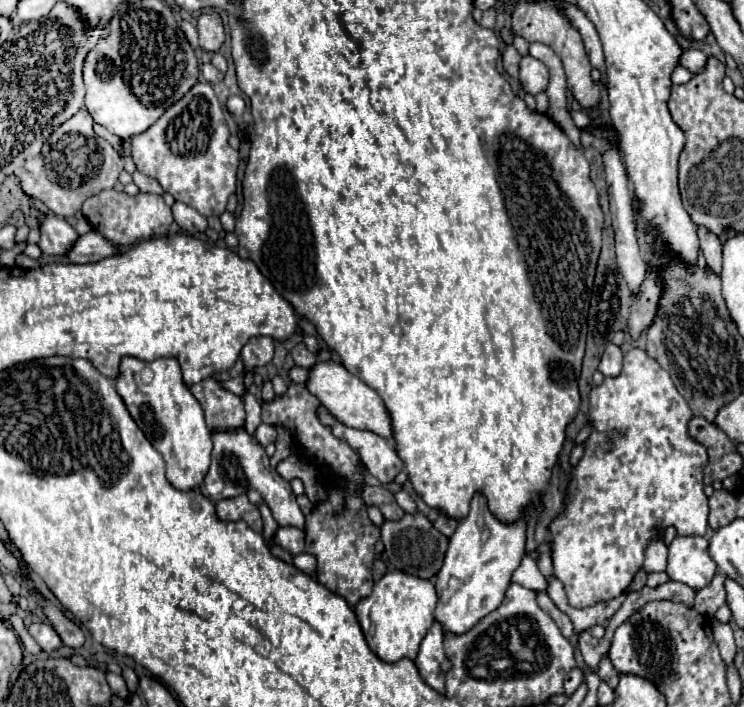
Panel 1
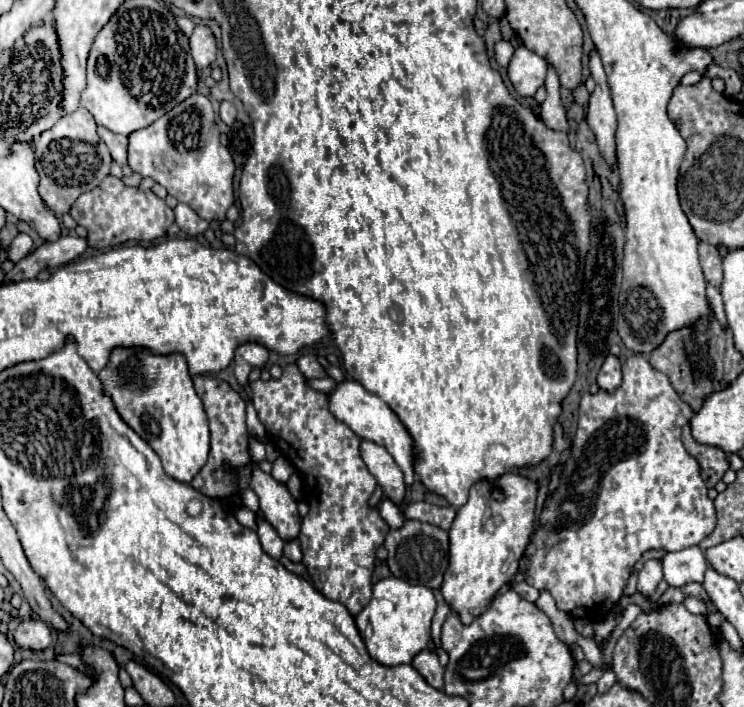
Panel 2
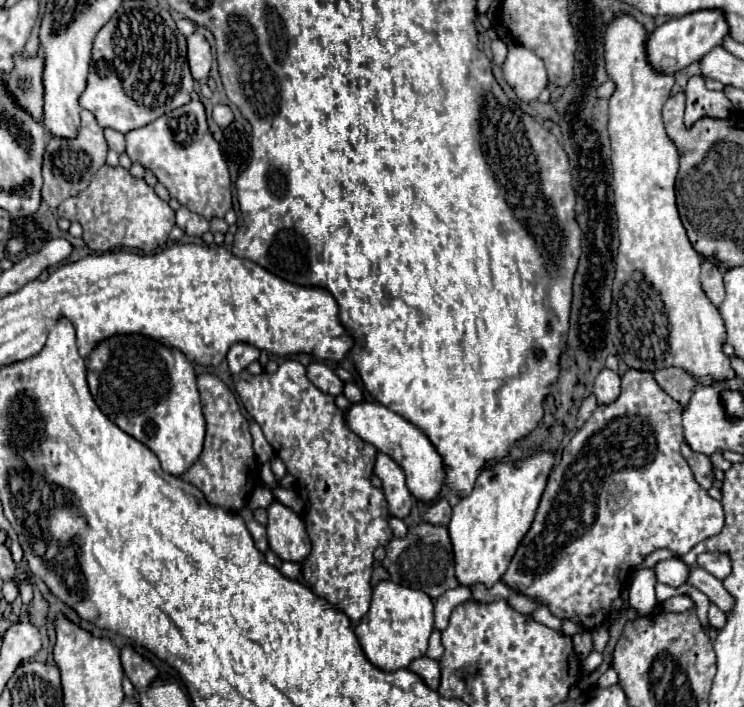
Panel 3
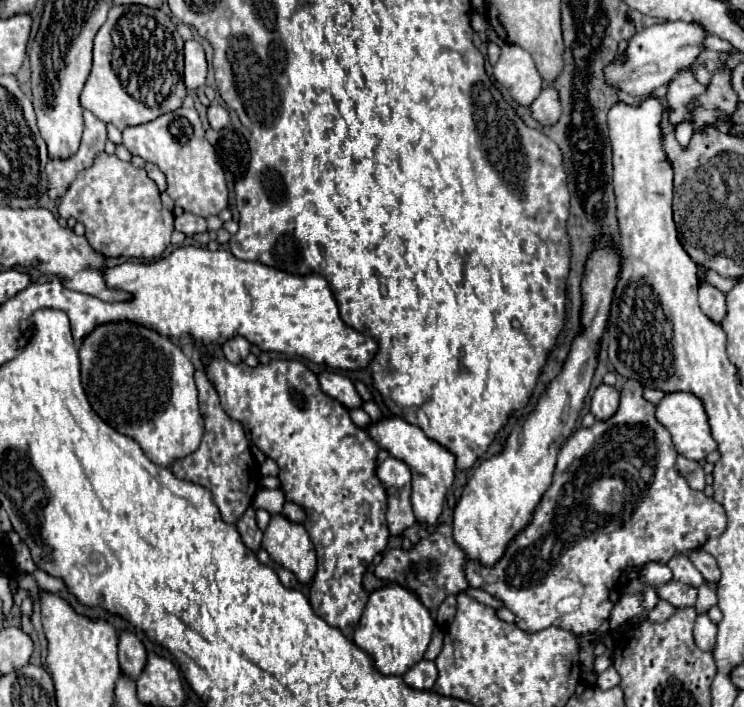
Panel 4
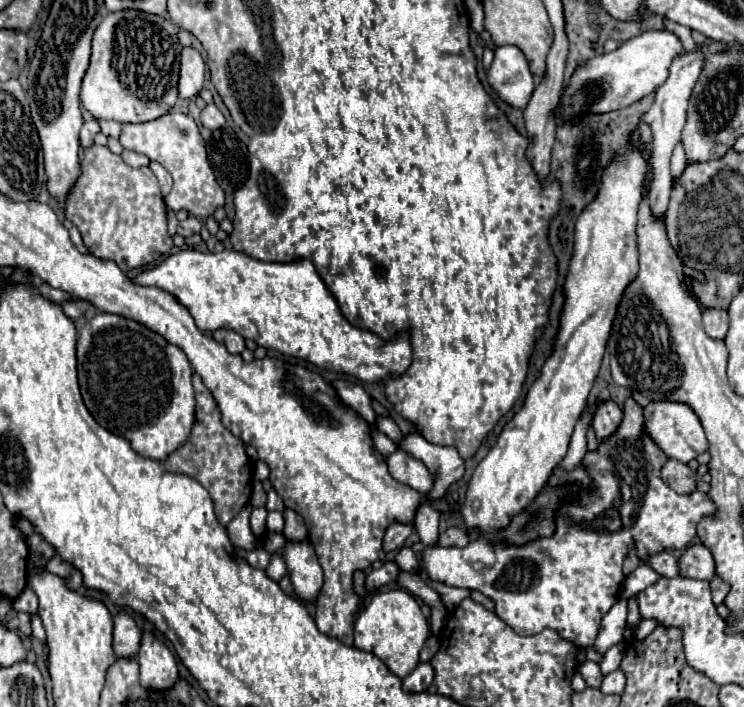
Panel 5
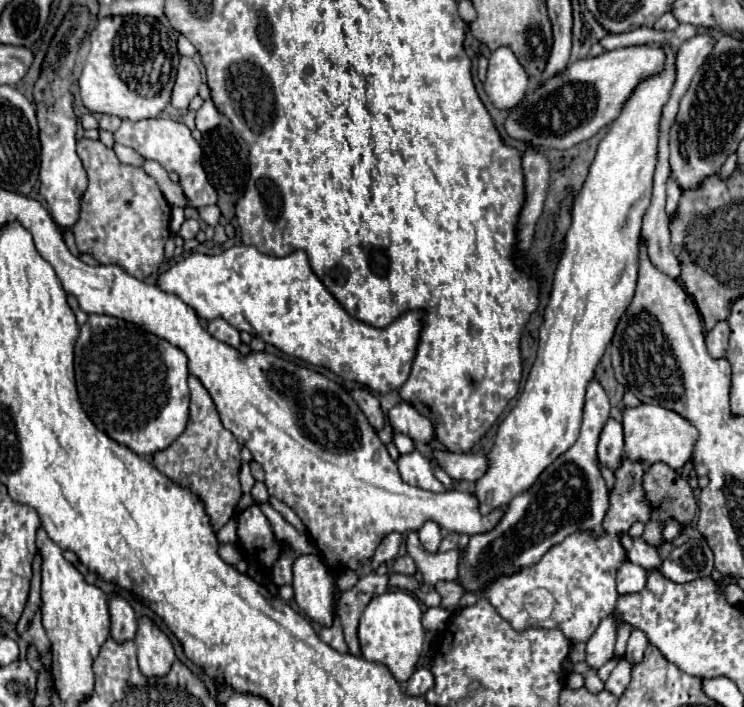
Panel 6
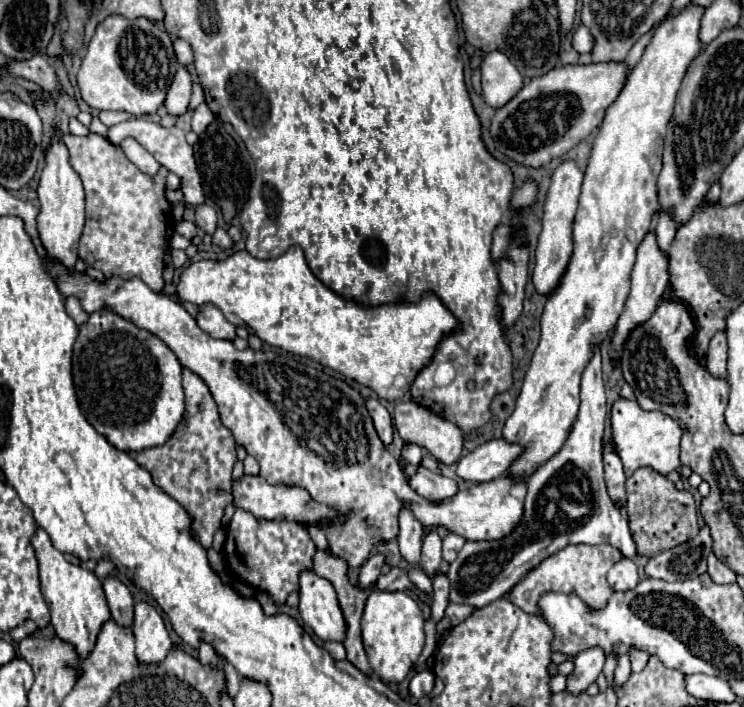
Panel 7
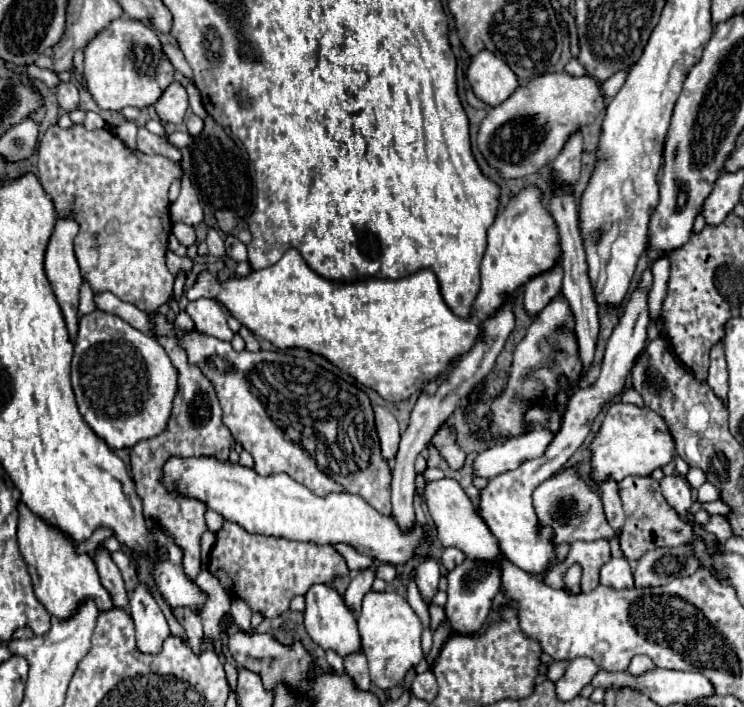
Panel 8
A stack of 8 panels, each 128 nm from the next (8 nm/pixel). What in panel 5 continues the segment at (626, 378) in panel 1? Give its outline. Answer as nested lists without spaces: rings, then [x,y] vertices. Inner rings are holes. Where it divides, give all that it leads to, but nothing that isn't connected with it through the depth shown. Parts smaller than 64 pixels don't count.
[[[628,398],[624,404],[624,418],[616,434],[612,434],[606,442],[598,446],[596,452],[588,452],[584,458],[584,468],[596,482],[596,494],[586,494],[570,504],[562,504],[556,514],[556,532],[552,538],[542,538],[522,548],[516,548],[494,542],[494,538],[490,538],[488,534],[480,536],[464,548],[430,546],[422,550],[424,570],[428,572],[430,580],[438,580],[448,586],[478,590],[488,596],[496,606],[496,616],[500,616],[520,636],[530,636],[542,632],[544,628],[552,628],[566,640],[572,640],[572,644],[588,648],[596,640],[602,616],[618,600],[620,584],[624,580],[622,562],[628,554],[628,546],[634,542],[640,562],[644,562],[646,556],[664,550],[684,550],[696,536],[698,522],[704,516],[716,512],[714,502],[702,492],[692,492],[684,496],[672,492],[658,474],[664,462],[664,452],[644,432],[642,408],[632,398]],[[558,606],[560,612],[554,614],[554,608]]]

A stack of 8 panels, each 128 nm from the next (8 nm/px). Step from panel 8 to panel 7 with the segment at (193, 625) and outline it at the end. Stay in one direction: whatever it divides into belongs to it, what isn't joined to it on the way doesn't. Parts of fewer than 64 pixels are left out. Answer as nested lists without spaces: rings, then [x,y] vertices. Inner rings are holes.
[[[200,640],[200,646],[198,646],[198,658],[200,658],[202,664],[214,664],[214,666],[220,668],[220,660],[218,660],[214,648],[212,648],[210,644],[206,644],[204,640]]]

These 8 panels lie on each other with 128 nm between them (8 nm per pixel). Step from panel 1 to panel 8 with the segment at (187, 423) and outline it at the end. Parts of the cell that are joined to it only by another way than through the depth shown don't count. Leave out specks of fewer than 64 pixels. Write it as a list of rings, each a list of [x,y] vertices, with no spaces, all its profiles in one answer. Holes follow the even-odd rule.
[[[94,310],[92,314],[80,318],[80,330],[76,336],[72,358],[72,388],[84,422],[112,450],[132,448],[136,442],[158,436],[166,428],[172,412],[172,400],[176,396],[176,380],[176,368],[172,366],[164,348],[154,338],[132,328],[122,318],[102,310]]]

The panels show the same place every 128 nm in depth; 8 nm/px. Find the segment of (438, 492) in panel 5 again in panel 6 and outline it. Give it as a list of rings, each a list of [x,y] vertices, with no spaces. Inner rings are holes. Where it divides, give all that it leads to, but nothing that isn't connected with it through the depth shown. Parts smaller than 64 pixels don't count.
[[[436,450],[434,458],[446,470],[446,474],[454,480],[476,482],[488,470],[488,456],[484,450],[476,454],[470,454],[470,452],[468,454],[444,454]]]

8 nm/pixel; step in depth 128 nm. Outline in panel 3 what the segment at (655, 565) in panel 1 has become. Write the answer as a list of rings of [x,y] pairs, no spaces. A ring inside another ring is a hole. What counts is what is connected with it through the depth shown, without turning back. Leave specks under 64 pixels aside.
[[[642,568],[634,574],[630,586],[630,606],[640,614],[648,616],[656,608],[656,594],[654,594],[656,576],[650,568]]]

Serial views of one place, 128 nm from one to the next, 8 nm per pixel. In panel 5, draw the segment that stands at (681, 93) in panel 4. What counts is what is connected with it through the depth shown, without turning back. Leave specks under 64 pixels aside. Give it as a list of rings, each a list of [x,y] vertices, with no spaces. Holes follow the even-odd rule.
[[[698,46],[692,52],[682,52],[672,60],[670,66],[670,76],[668,80],[656,90],[656,100],[652,104],[652,108],[645,112],[641,119],[650,124],[652,128],[652,154],[650,154],[650,168],[652,168],[652,178],[650,178],[650,192],[648,192],[648,202],[652,208],[652,214],[660,220],[664,218],[666,210],[668,210],[668,198],[670,198],[670,190],[672,190],[672,180],[670,180],[670,156],[674,146],[680,142],[680,134],[686,122],[686,108],[688,108],[688,98],[690,92],[698,80],[698,74],[704,66],[704,54],[702,48]]]

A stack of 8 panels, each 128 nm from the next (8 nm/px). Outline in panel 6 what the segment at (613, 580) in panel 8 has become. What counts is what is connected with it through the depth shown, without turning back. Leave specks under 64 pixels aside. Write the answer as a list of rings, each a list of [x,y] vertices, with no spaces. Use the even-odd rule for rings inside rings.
[[[624,560],[622,566],[618,568],[618,574],[616,574],[618,594],[640,592],[644,588],[646,580],[648,580],[648,574],[644,568],[640,568],[638,564],[632,564],[630,560]]]

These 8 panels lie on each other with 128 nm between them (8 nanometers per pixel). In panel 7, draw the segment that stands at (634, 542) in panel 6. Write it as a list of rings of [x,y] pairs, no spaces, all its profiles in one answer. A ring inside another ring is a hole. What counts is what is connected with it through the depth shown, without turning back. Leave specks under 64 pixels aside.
[[[594,346],[594,354],[582,374],[580,400],[580,412],[566,444],[556,456],[544,462],[528,478],[528,496],[524,502],[524,518],[520,526],[502,540],[468,540],[458,552],[458,558],[448,566],[446,576],[450,580],[450,602],[484,608],[486,604],[502,598],[522,578],[522,574],[536,568],[542,560],[570,544],[608,542],[618,548],[626,558],[636,556],[636,544],[630,536],[628,522],[622,518],[620,510],[614,508],[604,484],[602,434],[608,408],[598,346]],[[550,486],[556,486],[562,494],[570,496],[570,500],[550,500]]]

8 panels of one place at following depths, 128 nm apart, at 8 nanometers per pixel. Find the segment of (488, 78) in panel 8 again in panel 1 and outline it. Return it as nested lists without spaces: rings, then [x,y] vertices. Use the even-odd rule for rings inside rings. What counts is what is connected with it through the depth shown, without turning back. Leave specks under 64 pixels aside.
[[[524,56],[520,60],[520,84],[528,94],[544,92],[546,86],[548,86],[546,66],[532,56]]]

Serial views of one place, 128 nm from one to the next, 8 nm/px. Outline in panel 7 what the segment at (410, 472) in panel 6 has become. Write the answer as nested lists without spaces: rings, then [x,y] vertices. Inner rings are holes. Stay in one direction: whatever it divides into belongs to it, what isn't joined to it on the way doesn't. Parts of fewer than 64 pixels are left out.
[[[424,466],[418,468],[416,476],[408,480],[408,484],[428,502],[442,502],[444,498],[452,498],[458,492],[458,484],[452,478],[446,478],[442,474],[434,474],[426,470]]]

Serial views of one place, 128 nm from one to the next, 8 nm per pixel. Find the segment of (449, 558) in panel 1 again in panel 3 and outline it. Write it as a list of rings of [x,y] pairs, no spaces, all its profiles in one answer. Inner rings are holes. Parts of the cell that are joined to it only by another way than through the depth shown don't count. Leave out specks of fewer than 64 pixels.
[[[542,450],[520,462],[498,462],[486,466],[476,478],[472,492],[454,506],[448,530],[454,546],[456,578],[462,586],[482,582],[490,588],[502,578],[520,540],[526,536],[534,520],[554,462],[556,456]]]

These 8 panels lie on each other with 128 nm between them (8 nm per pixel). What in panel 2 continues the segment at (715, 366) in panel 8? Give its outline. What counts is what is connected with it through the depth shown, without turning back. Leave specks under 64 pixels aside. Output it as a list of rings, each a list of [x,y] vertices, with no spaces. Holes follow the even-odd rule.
[[[702,242],[698,250],[700,250],[700,264],[702,264],[706,282],[720,288],[720,284],[722,284],[722,256],[720,256],[720,252],[706,242]]]

